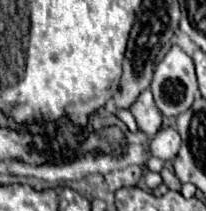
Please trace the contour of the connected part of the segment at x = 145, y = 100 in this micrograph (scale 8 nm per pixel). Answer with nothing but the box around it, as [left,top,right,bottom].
[131,90,163,136]

